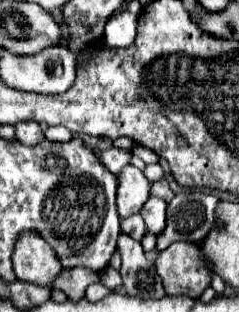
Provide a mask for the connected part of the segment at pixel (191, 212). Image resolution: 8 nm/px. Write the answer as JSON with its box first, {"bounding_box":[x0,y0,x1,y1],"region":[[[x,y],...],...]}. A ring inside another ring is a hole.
{"bounding_box":[157,190,217,252],"region":[[[201,190],[177,194],[167,206],[167,228],[161,236],[157,236],[157,252],[163,252],[177,240],[203,242],[217,224],[217,204],[217,196],[205,194]]]}

